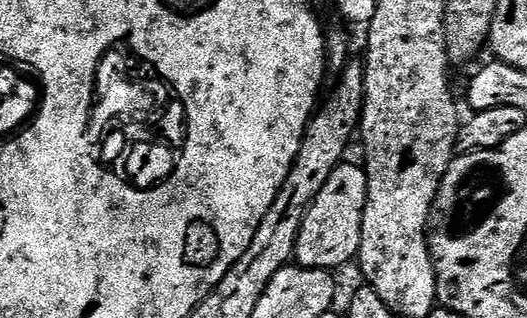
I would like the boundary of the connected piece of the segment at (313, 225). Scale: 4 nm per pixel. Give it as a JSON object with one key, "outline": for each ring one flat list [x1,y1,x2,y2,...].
{"outline":[[341,164,330,172,330,180,322,184,322,192,308,205,308,211,296,237,295,261,305,270,336,272,339,266,355,259,360,253,362,212,368,195,369,175,360,166]]}

